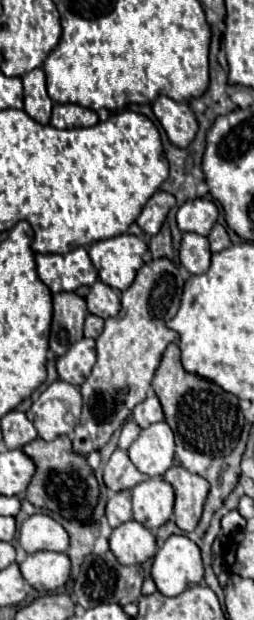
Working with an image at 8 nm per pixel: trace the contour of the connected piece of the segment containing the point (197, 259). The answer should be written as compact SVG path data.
M184 233L180 241L180 263L190 273L206 273L210 267L208 239L194 233Z

